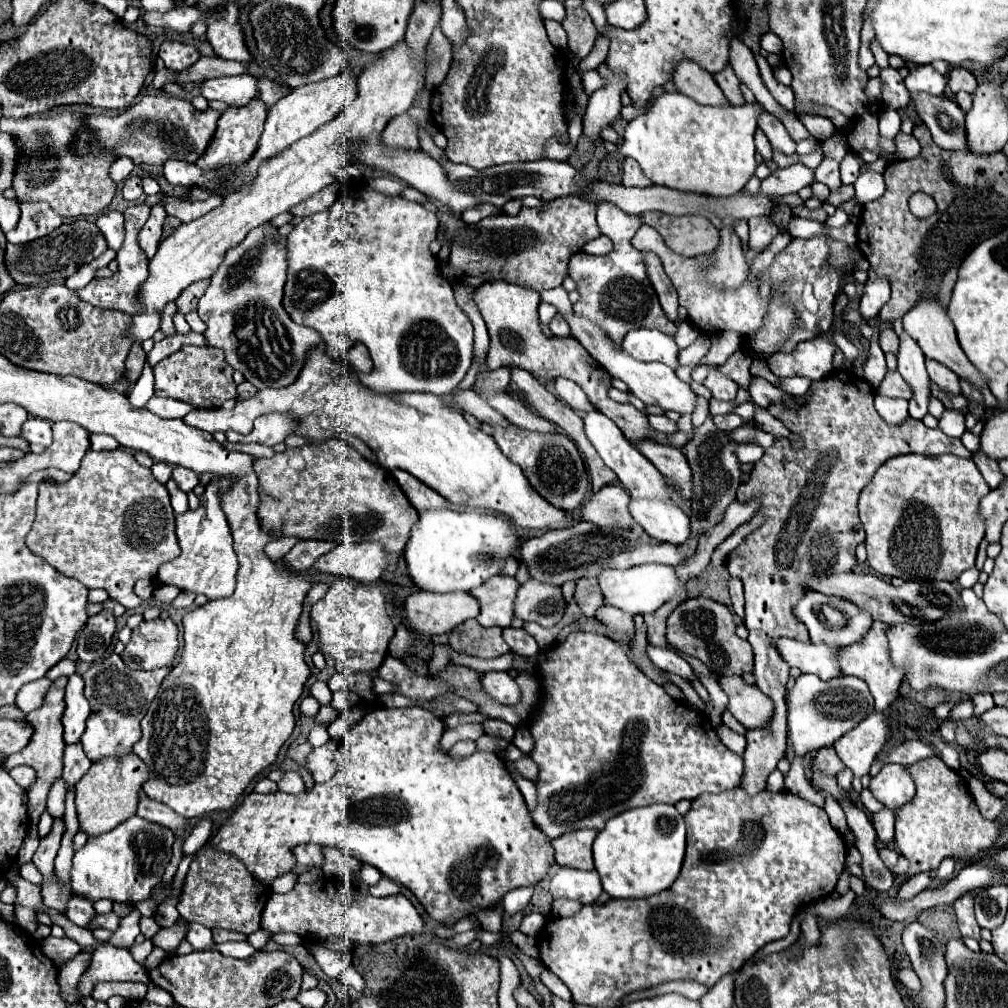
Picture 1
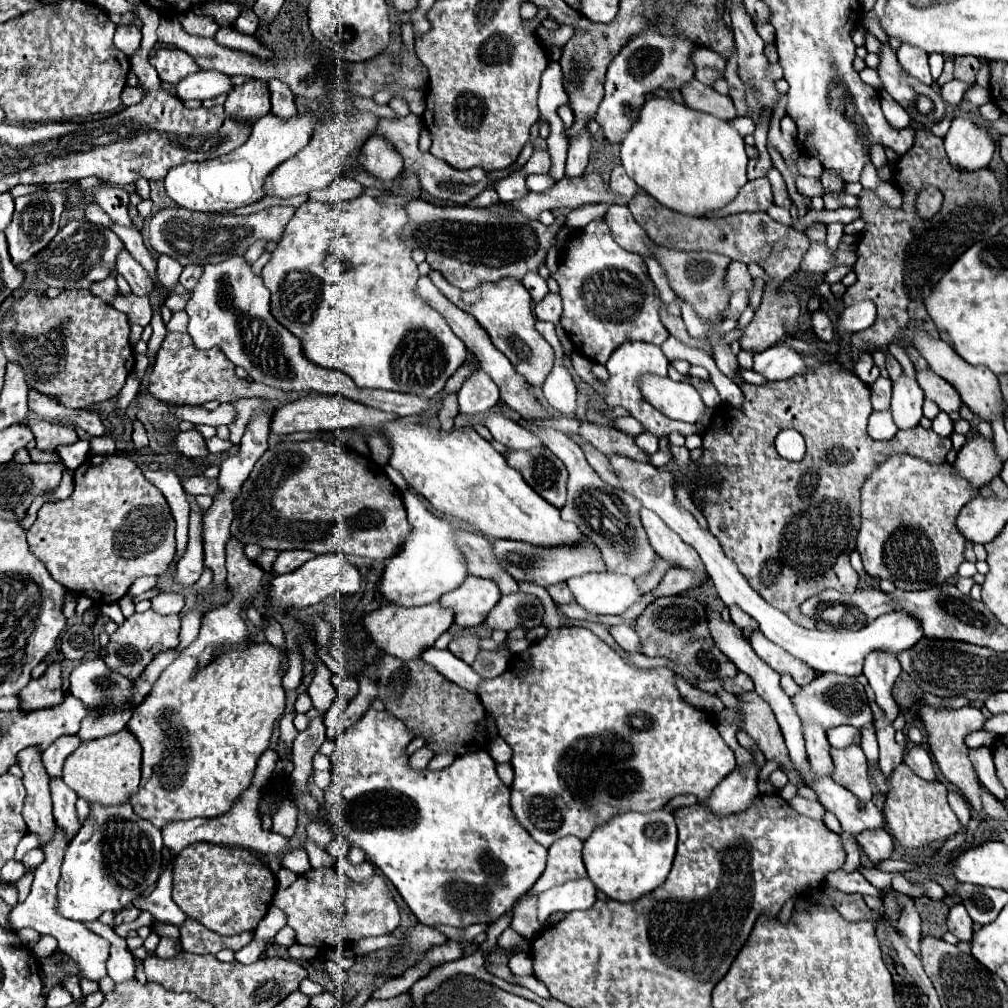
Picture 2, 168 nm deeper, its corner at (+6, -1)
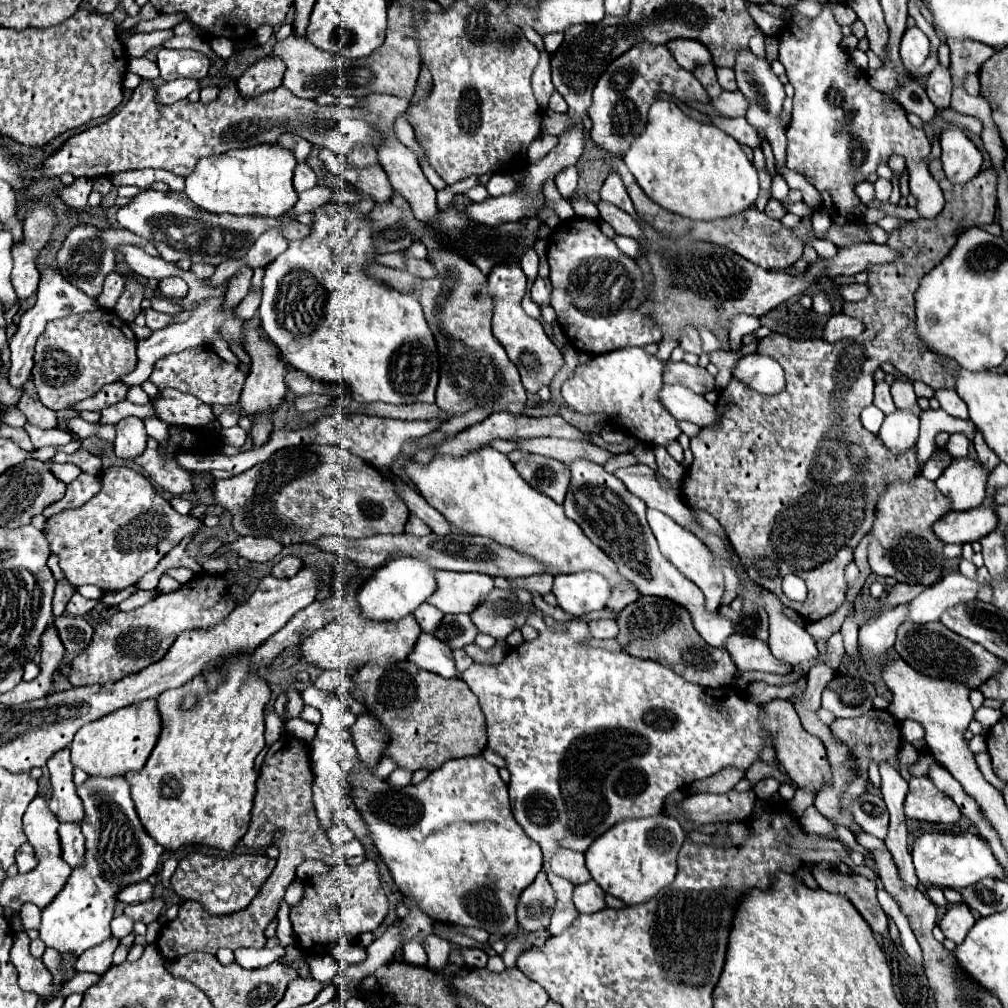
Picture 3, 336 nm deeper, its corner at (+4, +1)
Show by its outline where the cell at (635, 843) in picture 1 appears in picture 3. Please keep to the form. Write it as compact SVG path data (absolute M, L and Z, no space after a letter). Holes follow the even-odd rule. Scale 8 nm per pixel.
M655 815L645 819L629 819L611 827L597 837L585 851L585 865L595 883L625 905L639 905L653 899L667 887L677 873L677 853L685 841L685 833L669 815Z

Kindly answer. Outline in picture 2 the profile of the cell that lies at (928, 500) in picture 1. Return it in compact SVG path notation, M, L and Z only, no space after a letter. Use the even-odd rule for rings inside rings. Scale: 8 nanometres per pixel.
M893 455L871 473L861 487L861 529L857 535L857 551L869 575L889 579L905 591L929 589L933 583L945 583L965 561L967 539L957 529L955 521L967 501L979 495L979 489L963 479L951 463L919 461L913 455Z

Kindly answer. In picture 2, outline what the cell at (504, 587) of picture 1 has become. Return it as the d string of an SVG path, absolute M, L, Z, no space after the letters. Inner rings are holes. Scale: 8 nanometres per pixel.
M467 577L465 583L451 593L445 593L439 603L455 611L455 623L461 627L477 627L485 621L485 615L501 599L501 589L491 579Z

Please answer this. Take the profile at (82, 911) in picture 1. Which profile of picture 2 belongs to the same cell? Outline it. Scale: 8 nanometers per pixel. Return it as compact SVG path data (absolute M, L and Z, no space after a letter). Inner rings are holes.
M99 919L87 921L85 925L91 927L93 933L103 935L103 937L111 943L111 955L109 955L109 959L107 959L107 971L109 971L109 977L111 977L115 983L135 979L135 961L133 961L131 953L127 951L125 939L121 939L121 937L115 933L113 927L103 925Z

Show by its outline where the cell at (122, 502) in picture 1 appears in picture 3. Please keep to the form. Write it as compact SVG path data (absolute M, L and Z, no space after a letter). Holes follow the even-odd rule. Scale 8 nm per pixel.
M111 467L103 473L103 491L83 507L49 519L45 535L51 539L51 551L59 555L59 567L75 587L91 583L101 591L117 591L137 583L185 535L199 527L201 519L179 515L141 473L129 467Z

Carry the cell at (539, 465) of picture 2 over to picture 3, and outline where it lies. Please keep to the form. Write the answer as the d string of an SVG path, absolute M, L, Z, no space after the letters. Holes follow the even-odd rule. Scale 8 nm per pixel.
M529 455L515 463L515 469L533 489L551 497L555 503L563 503L571 479L567 465L543 455Z

